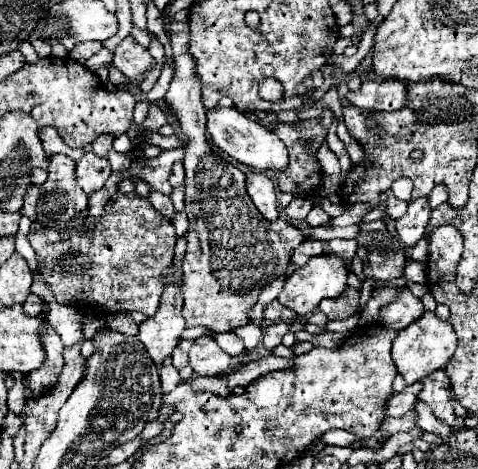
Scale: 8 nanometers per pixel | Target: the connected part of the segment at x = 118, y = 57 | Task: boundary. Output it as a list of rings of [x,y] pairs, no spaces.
[[[125,37],[113,53],[113,67],[117,67],[129,79],[143,77],[153,65],[155,65],[155,59],[149,55],[145,47],[135,43],[133,37]]]

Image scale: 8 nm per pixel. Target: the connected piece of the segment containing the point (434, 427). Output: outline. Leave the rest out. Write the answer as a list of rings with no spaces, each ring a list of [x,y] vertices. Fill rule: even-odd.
[[[415,403],[415,413],[417,413],[417,427],[423,429],[423,431],[431,431],[431,433],[437,433],[439,437],[449,437],[453,433],[451,427],[439,423],[439,419],[433,415],[433,411],[423,403]]]

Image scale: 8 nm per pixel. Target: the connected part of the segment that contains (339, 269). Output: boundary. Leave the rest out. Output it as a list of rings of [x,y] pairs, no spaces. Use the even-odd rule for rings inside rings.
[[[333,253],[331,255],[311,257],[305,267],[299,267],[299,269],[295,269],[293,273],[289,273],[285,277],[283,291],[279,293],[277,299],[279,299],[281,305],[293,309],[297,315],[309,315],[309,313],[313,313],[319,307],[321,299],[337,297],[337,295],[341,295],[345,291],[345,287],[347,287],[347,273],[349,273],[347,263],[341,257],[333,255]]]

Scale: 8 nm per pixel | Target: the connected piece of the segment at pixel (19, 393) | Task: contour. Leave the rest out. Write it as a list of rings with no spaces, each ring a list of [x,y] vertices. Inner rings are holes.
[[[15,383],[13,389],[9,391],[9,397],[7,397],[7,405],[11,411],[21,411],[23,405],[25,405],[25,399],[23,399],[23,387],[25,383]]]

